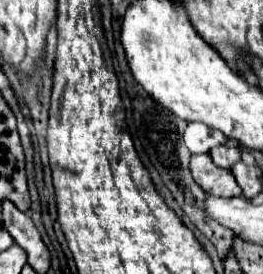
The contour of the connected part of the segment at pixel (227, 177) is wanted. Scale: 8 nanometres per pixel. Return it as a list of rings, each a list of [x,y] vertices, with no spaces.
[[[193,155],[191,157],[191,173],[193,173],[193,179],[209,195],[215,195],[215,197],[241,197],[241,187],[233,179],[233,173],[229,169],[217,167],[209,159],[209,155]]]

